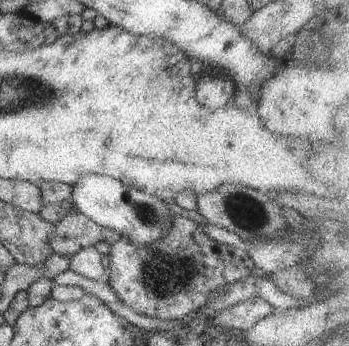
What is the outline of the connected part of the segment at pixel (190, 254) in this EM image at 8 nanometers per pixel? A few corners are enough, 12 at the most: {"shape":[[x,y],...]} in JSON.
{"shape":[[175,215],[152,246],[111,240],[126,306],[182,319],[250,275],[246,251]]}

